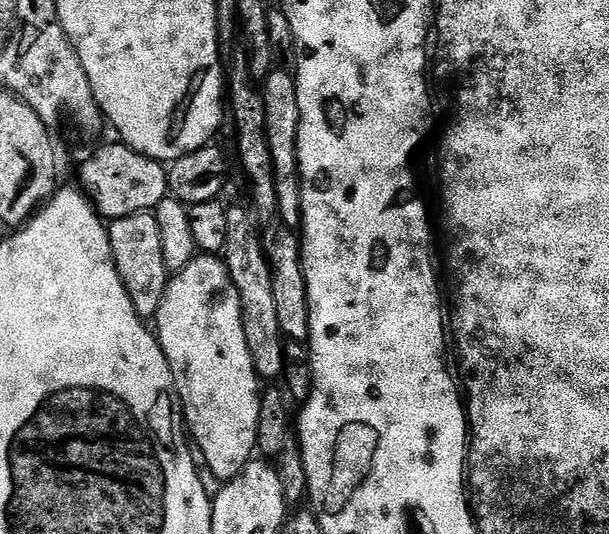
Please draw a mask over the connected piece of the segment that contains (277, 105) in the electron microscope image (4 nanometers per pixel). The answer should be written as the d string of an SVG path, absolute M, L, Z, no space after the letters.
M273 70L262 81L262 95L266 106L266 142L274 166L274 190L278 192L278 220L285 228L301 227L300 167L298 166L298 90L291 71Z

